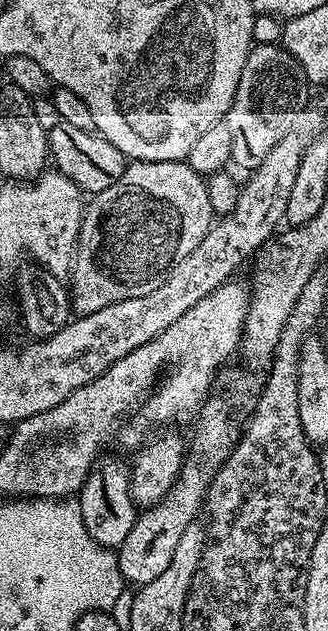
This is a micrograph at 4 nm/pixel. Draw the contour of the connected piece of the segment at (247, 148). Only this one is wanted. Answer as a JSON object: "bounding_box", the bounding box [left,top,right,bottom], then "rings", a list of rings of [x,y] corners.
{"bounding_box":[224,44,311,171],"rings":[[[255,44],[244,63],[232,107],[224,118],[232,131],[231,162],[245,171],[252,171],[259,165],[264,155],[268,155],[268,151],[272,151],[272,147],[276,147],[276,143],[288,135],[296,115],[311,104],[310,92],[311,86],[302,69],[287,49],[283,49],[281,44]]]}

